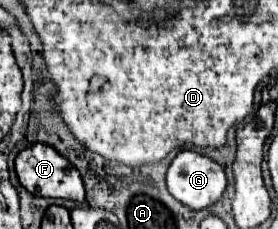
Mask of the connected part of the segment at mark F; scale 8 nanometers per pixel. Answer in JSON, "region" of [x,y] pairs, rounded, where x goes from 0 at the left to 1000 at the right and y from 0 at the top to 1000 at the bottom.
{"region":[[[122,624],[94,651],[79,651],[58,686],[58,755],[72,782],[72,808],[101,825],[115,852],[144,860],[209,860],[209,869],[259,869],[259,878],[302,878],[302,799],[281,755],[281,738],[237,703],[201,651],[158,624]]]}

